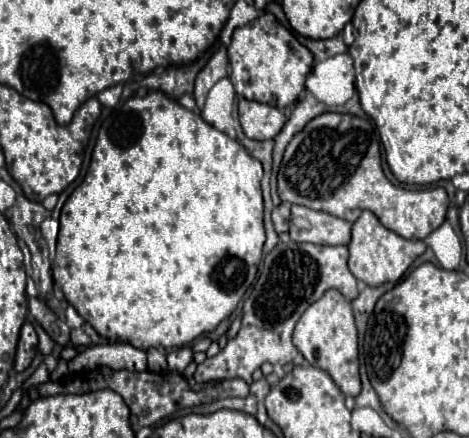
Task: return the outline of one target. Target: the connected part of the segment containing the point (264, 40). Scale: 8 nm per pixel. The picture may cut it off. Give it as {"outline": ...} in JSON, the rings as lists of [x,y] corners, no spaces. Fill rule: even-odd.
{"outline":[[[263,12],[257,20],[235,28],[227,52],[231,64],[229,78],[237,94],[275,108],[287,108],[299,98],[313,66],[313,54],[271,12]]]}

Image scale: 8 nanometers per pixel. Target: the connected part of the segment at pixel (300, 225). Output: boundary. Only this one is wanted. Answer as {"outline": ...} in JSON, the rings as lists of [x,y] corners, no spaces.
{"outline":[[[291,206],[289,236],[293,242],[349,244],[351,222],[305,206]]]}

